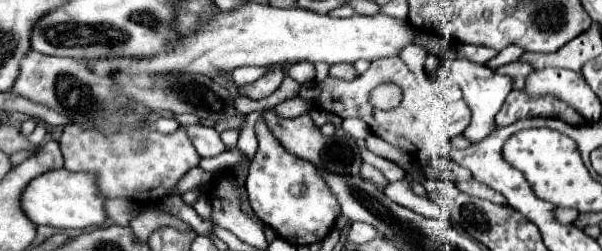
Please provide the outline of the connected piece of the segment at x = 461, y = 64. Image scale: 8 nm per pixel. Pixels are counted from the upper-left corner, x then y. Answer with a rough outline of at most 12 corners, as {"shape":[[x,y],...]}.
{"shape":[[444,46],[454,80],[472,110],[464,136],[494,130],[494,116],[514,90],[512,76],[460,58]]}

